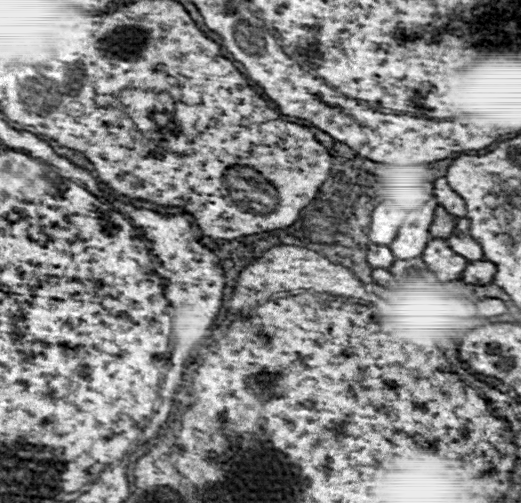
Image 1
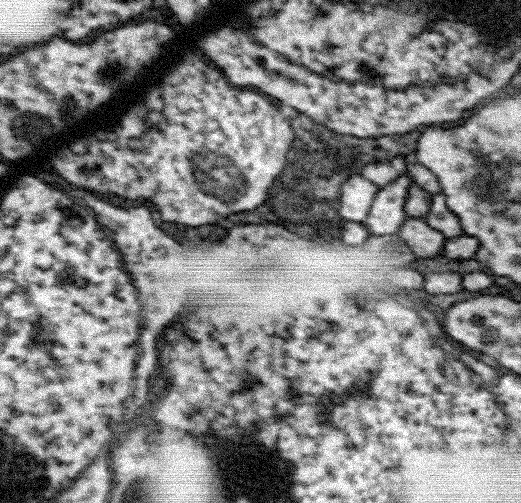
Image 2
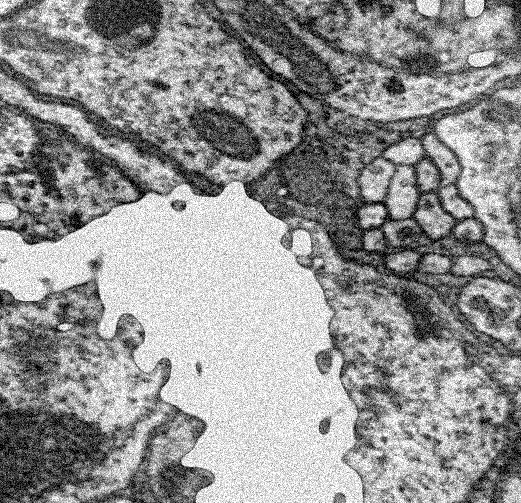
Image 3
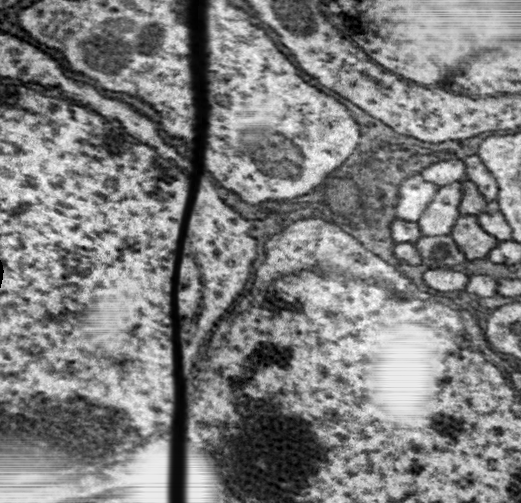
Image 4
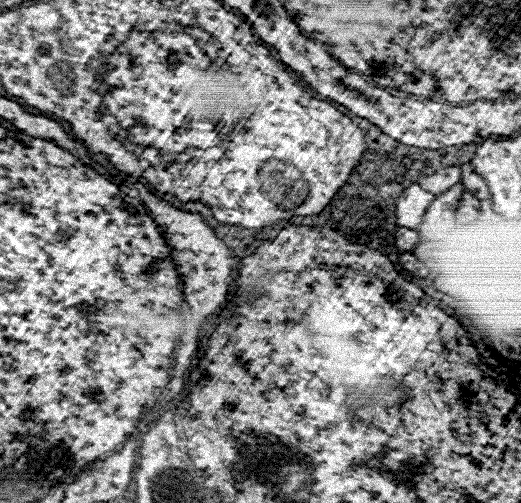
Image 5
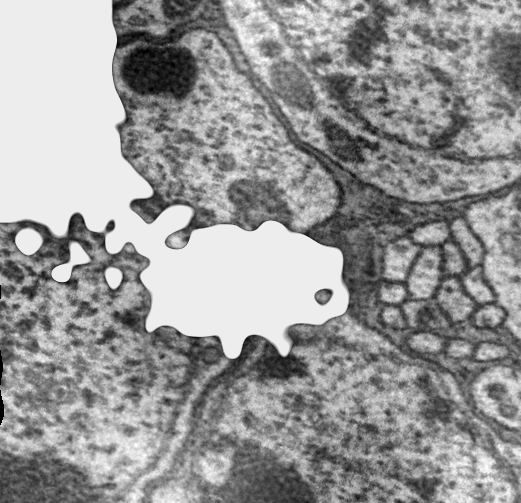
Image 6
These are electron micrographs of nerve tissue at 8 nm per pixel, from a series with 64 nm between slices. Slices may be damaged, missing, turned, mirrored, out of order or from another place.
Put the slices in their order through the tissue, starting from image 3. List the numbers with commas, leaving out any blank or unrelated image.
3, 6, 4, 1, 2, 5

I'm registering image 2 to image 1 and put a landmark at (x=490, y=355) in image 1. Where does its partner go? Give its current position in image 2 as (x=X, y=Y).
(x=469, y=327)

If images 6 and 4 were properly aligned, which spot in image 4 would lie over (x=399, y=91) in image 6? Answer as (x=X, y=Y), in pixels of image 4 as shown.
(x=405, y=27)

